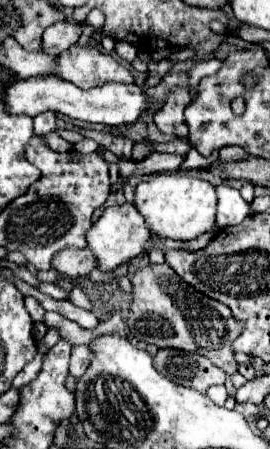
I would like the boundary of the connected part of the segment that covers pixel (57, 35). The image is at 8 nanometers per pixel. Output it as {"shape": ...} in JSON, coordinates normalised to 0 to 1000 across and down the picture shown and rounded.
{"shape":[[[244,45],[237,49],[215,49],[215,53],[185,58],[163,71],[156,111],[163,116],[185,116],[193,125],[215,125],[237,111],[252,111],[259,102],[274,102],[289,94],[296,76],[304,76],[304,62],[281,49],[244,49]]]}

